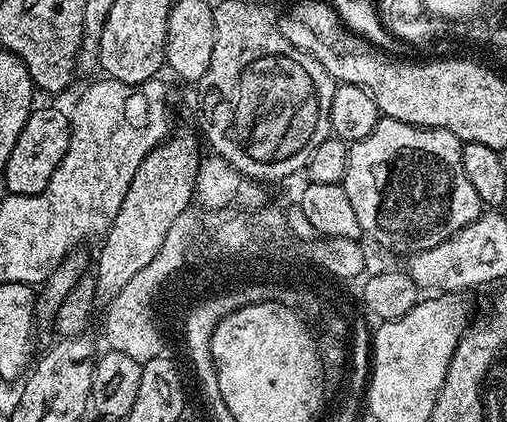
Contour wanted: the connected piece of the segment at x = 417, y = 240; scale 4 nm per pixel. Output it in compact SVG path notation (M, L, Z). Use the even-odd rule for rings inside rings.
M387 116L367 135L367 139L354 141L349 147L347 175L343 182L347 199L359 218L362 234L374 237L389 249L405 249L406 254L418 253L443 243L471 223L483 211L475 187L471 187L463 172L462 142L446 129L428 129L422 125L408 125Z

